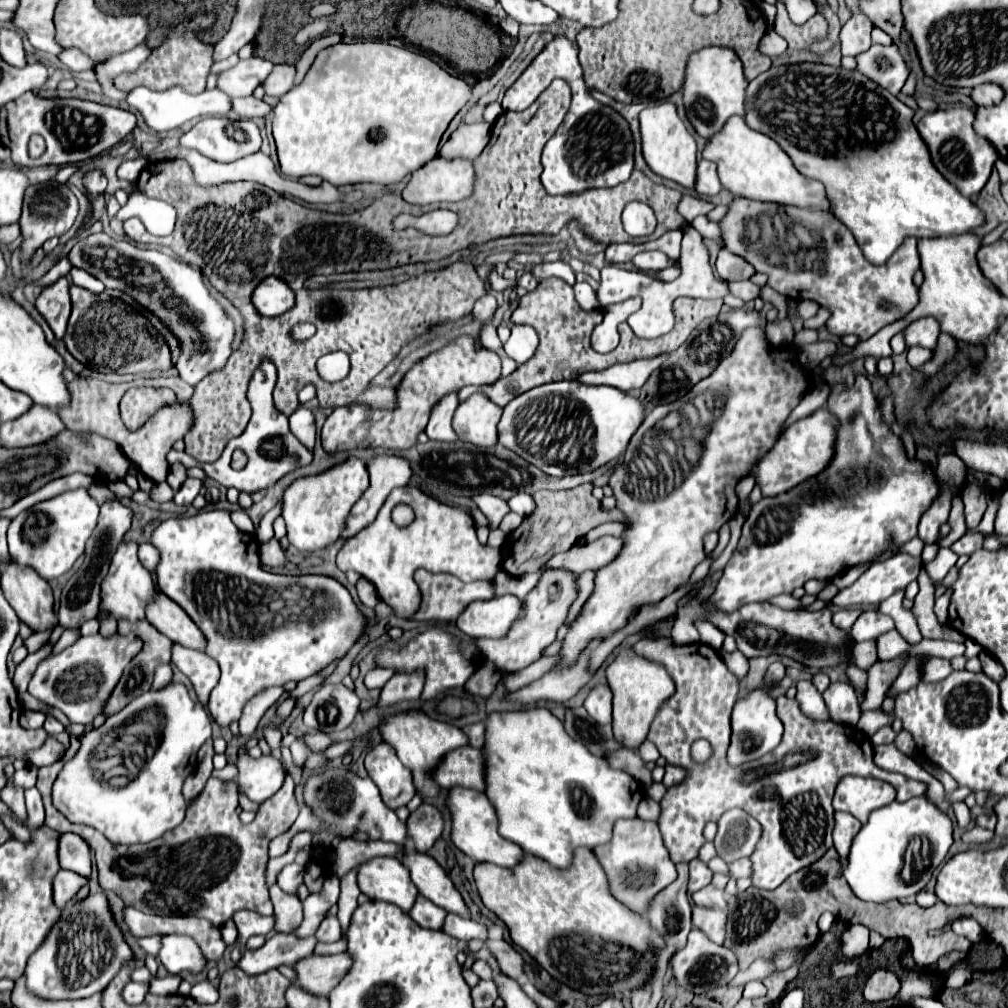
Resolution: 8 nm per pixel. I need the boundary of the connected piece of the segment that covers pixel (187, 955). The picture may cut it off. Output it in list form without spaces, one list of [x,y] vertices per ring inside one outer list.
[[[185,934],[163,936],[163,946],[157,958],[163,962],[169,974],[191,972],[195,976],[201,974],[209,964],[197,942]]]

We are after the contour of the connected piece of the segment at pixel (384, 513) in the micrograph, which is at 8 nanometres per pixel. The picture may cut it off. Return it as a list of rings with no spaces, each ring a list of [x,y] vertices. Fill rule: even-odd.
[[[403,486],[395,488],[387,496],[375,522],[371,522],[359,534],[347,540],[347,546],[343,546],[337,554],[337,568],[343,572],[353,570],[377,584],[383,602],[387,602],[393,614],[397,618],[409,618],[419,608],[419,588],[413,580],[413,572],[417,568],[425,568],[433,574],[447,572],[463,582],[475,582],[491,580],[501,568],[501,560],[503,558],[497,548],[479,544],[475,534],[475,522],[471,516],[467,516],[463,508],[441,504],[439,500],[423,494],[415,486]],[[399,502],[409,504],[415,510],[415,522],[407,528],[399,528],[391,520],[391,510]]]

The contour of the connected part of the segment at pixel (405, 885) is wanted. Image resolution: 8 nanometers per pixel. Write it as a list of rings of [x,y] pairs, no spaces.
[[[377,856],[357,866],[357,884],[371,900],[381,900],[409,912],[415,902],[417,888],[409,878],[409,870],[397,858]]]

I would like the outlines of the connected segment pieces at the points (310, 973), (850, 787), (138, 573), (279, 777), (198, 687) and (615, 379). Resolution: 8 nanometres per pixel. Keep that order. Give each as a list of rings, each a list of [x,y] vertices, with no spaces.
[[[347,952],[335,956],[311,954],[293,966],[297,972],[297,986],[305,988],[311,994],[327,998],[329,990],[333,990],[341,982],[351,964],[353,958]]]
[[[845,776],[837,784],[833,796],[833,808],[853,814],[861,824],[867,822],[869,812],[887,806],[895,800],[895,788],[889,782],[877,778]]]
[[[121,542],[113,560],[111,560],[111,568],[109,574],[105,576],[103,588],[101,588],[101,610],[109,612],[115,618],[127,618],[131,622],[145,618],[145,602],[153,596],[155,592],[155,584],[153,578],[149,574],[149,570],[145,570],[137,558],[137,542]]]
[[[239,746],[237,754],[237,788],[253,802],[265,802],[271,798],[285,780],[285,770],[279,760],[273,756],[251,758],[245,746]]]
[[[179,644],[171,646],[171,662],[175,666],[179,666],[179,670],[191,680],[193,690],[197,694],[197,700],[203,706],[207,706],[207,698],[209,698],[211,690],[219,682],[219,666],[217,666],[217,662],[213,662],[213,658],[205,656],[199,650],[179,646]]]
[[[665,356],[653,358],[653,360],[635,360],[627,364],[617,364],[599,372],[585,372],[577,380],[585,384],[605,384],[605,386],[619,388],[623,392],[631,392],[641,388],[651,376],[651,372],[661,366],[663,360]]]

